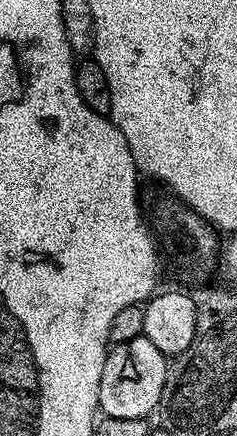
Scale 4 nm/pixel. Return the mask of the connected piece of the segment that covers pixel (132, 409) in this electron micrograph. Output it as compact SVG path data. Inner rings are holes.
M144 335L133 341L114 344L107 352L107 360L101 369L99 386L99 410L106 418L133 417L147 419L158 408L159 398L167 380L168 356L153 345Z

